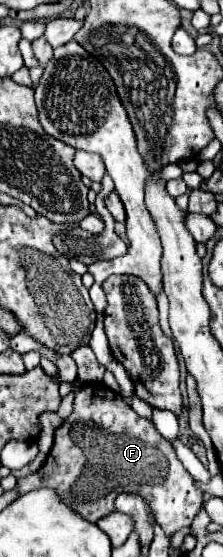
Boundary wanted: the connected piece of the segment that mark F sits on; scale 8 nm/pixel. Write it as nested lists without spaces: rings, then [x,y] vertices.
[[[103,381],[83,383],[81,389],[75,391],[75,411],[55,431],[55,443],[53,443],[53,449],[45,465],[37,473],[17,481],[17,489],[21,495],[33,489],[41,489],[41,487],[55,489],[67,505],[71,505],[77,513],[81,513],[87,521],[93,521],[93,523],[115,511],[115,497],[119,493],[125,493],[125,491],[137,493],[149,503],[151,511],[155,513],[157,523],[163,527],[169,539],[181,527],[189,527],[193,523],[193,517],[203,509],[203,503],[205,503],[203,491],[195,485],[195,479],[181,465],[179,457],[175,455],[173,445],[159,435],[153,421],[137,415],[123,401],[123,397],[111,391]]]

